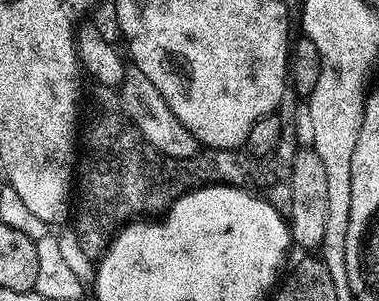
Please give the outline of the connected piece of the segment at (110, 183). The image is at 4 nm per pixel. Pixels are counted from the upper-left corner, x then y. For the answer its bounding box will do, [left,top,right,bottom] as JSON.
[75,99,275,257]

